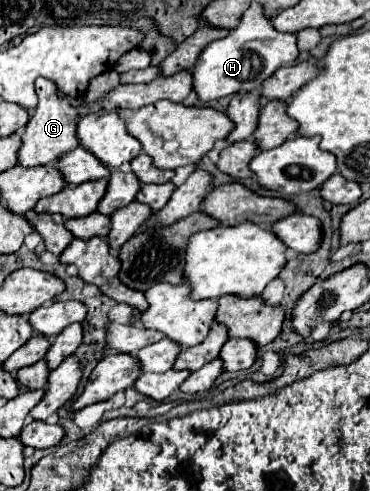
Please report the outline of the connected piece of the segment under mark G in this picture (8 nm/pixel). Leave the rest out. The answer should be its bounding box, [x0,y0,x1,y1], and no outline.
[17,78,79,166]

